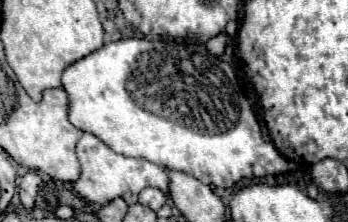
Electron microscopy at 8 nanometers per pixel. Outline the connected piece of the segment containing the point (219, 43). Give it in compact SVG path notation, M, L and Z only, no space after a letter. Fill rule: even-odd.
M218 34L206 42L206 50L214 56L224 54L224 48L226 48L226 34Z

